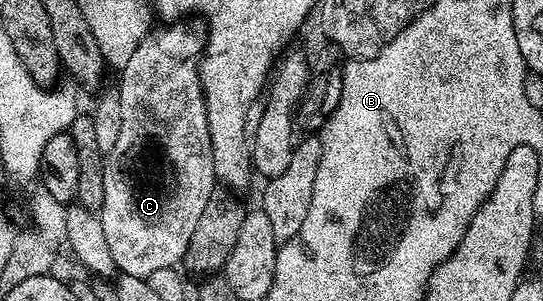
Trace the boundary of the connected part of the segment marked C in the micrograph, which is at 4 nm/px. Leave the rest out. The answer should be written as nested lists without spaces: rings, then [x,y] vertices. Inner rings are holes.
[[[187,17],[181,21],[170,21],[165,25],[158,26],[155,26],[150,34],[142,38],[140,45],[136,45],[136,53],[132,53],[128,65],[124,65],[120,69],[122,80],[116,84],[116,90],[120,97],[120,138],[117,139],[116,145],[112,145],[110,151],[105,152],[102,165],[104,205],[100,212],[100,218],[103,223],[105,240],[108,241],[109,252],[112,253],[117,270],[121,274],[141,279],[146,279],[152,273],[156,273],[156,269],[178,267],[185,260],[188,241],[192,241],[192,232],[196,230],[196,225],[200,222],[200,213],[204,213],[204,205],[208,205],[208,201],[216,194],[216,180],[212,165],[212,141],[208,133],[208,113],[198,72],[198,60],[201,59],[202,51],[206,48],[205,22],[198,17]]]

